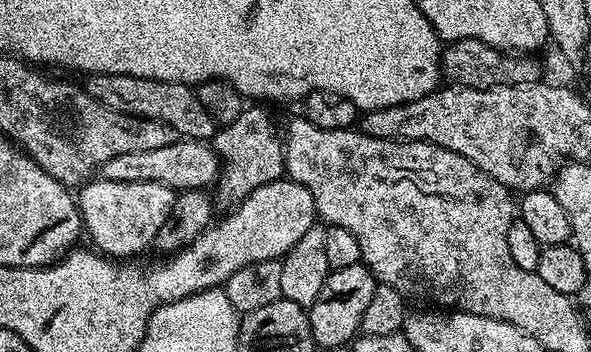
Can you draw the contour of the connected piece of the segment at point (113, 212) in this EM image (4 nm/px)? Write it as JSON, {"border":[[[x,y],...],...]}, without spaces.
{"border":[[[88,180],[79,187],[78,205],[83,229],[92,237],[91,245],[99,253],[111,256],[116,260],[128,260],[131,254],[140,254],[152,246],[154,236],[158,236],[158,228],[166,224],[170,216],[170,208],[174,204],[177,191],[153,182],[106,182],[103,180]]]}

